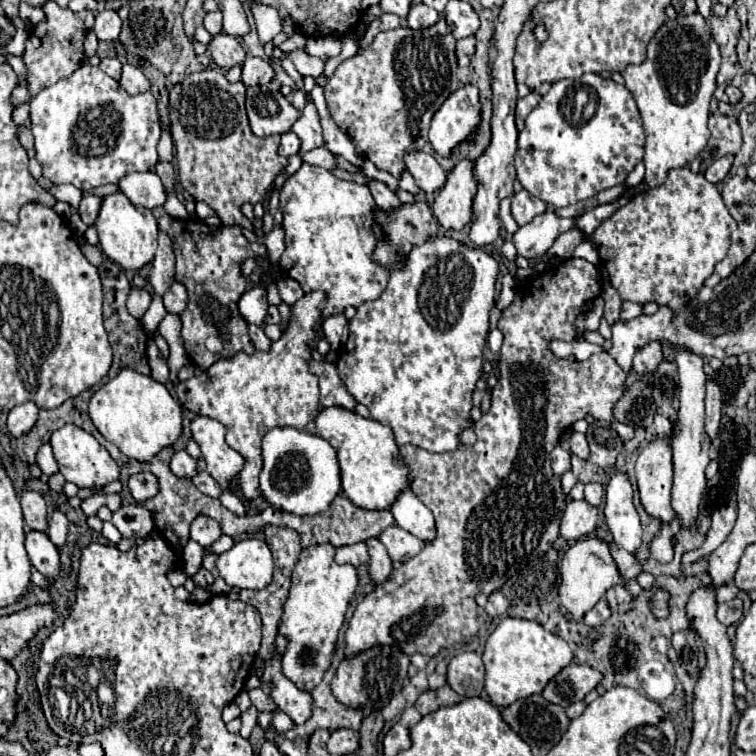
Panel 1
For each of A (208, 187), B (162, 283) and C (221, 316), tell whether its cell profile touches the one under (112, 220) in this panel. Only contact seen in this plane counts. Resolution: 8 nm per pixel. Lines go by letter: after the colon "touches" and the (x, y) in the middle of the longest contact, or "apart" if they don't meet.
A: apart
B: touches (156, 249)
C: touches (155, 219)

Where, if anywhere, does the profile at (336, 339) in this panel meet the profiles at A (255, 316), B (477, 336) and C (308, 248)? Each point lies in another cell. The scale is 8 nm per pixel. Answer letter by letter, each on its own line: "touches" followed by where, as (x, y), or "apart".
A: apart
B: touches (346, 336)
C: touches (333, 314)

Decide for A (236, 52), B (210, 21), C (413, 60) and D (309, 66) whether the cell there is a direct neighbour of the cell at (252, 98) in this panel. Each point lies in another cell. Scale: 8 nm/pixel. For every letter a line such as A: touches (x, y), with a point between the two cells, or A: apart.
A: apart
B: apart
C: apart
D: apart

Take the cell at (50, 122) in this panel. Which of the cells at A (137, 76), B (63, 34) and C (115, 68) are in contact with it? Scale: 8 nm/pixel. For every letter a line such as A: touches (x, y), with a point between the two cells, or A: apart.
A: touches (130, 94)
B: touches (60, 80)
C: touches (107, 74)

